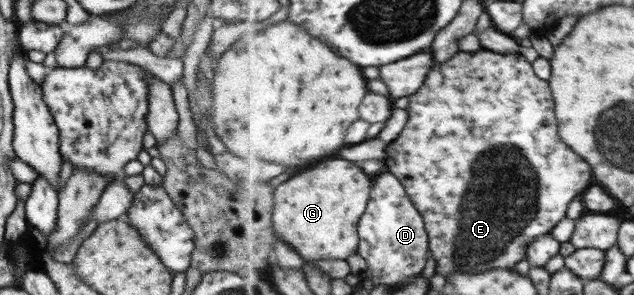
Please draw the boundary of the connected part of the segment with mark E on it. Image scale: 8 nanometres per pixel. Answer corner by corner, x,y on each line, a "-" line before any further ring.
479,50
475,53
457,52
449,61
437,62
428,73
425,83
417,93
408,96
409,121
401,135
387,146
384,159
389,172
394,173
406,187
409,197
423,216
430,239
430,252
436,259
436,271
443,277
461,273
483,273
490,269
512,270
518,261
528,256
529,245
545,234
551,234
554,227
568,215
569,204
577,195
595,182
592,165
569,147
560,136
559,120
556,116
556,102
550,81
540,78
532,63
521,53
497,53

